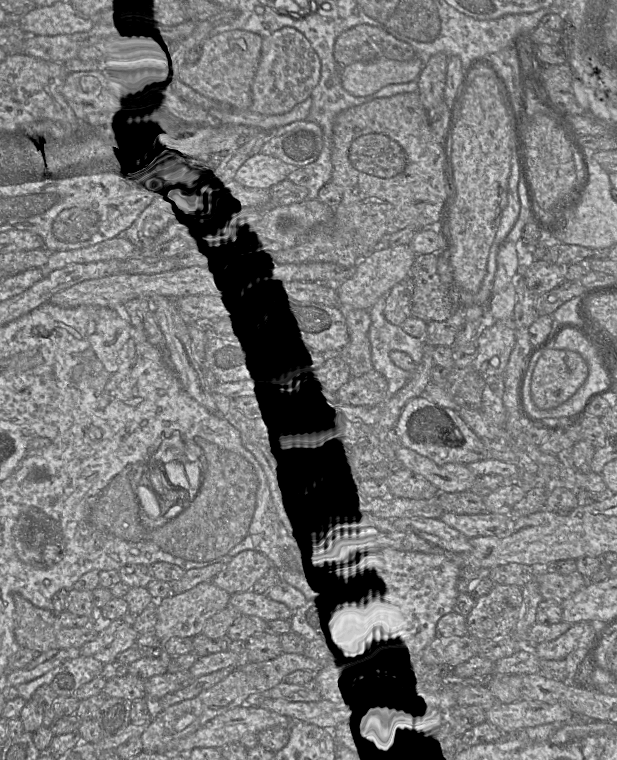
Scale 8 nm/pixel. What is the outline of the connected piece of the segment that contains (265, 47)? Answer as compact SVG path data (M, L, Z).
M283 27L262 40L260 61L251 84L249 111L280 115L311 96L320 78L320 59L308 39L293 27Z

